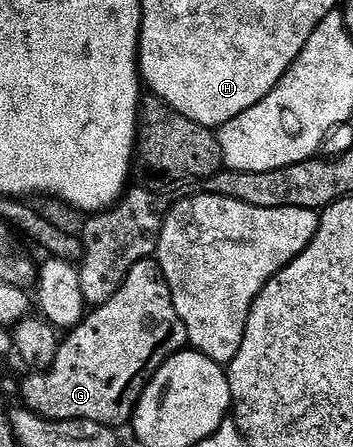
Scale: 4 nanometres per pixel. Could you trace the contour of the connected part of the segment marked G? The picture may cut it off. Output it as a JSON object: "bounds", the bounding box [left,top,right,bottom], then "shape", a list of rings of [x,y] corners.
{"bounds":[22,259,187,427],"shape":[[[147,259],[136,263],[136,267],[132,267],[132,271],[128,271],[128,279],[124,279],[124,283],[120,287],[120,291],[116,291],[116,295],[112,295],[112,299],[108,299],[108,303],[91,308],[86,316],[82,318],[81,323],[76,328],[69,330],[61,338],[58,350],[56,351],[56,359],[50,364],[50,368],[45,371],[34,371],[29,375],[30,378],[22,385],[22,397],[25,408],[31,409],[34,413],[38,413],[41,417],[46,417],[49,421],[71,421],[72,419],[88,419],[95,421],[101,425],[109,425],[111,427],[124,426],[134,416],[134,409],[138,405],[138,401],[142,398],[142,393],[146,389],[146,385],[153,379],[154,373],[170,357],[176,356],[182,350],[187,348],[186,328],[180,319],[180,315],[176,315],[176,303],[172,303],[172,291],[168,287],[168,279],[164,279],[164,271],[158,266],[157,260]]]}

